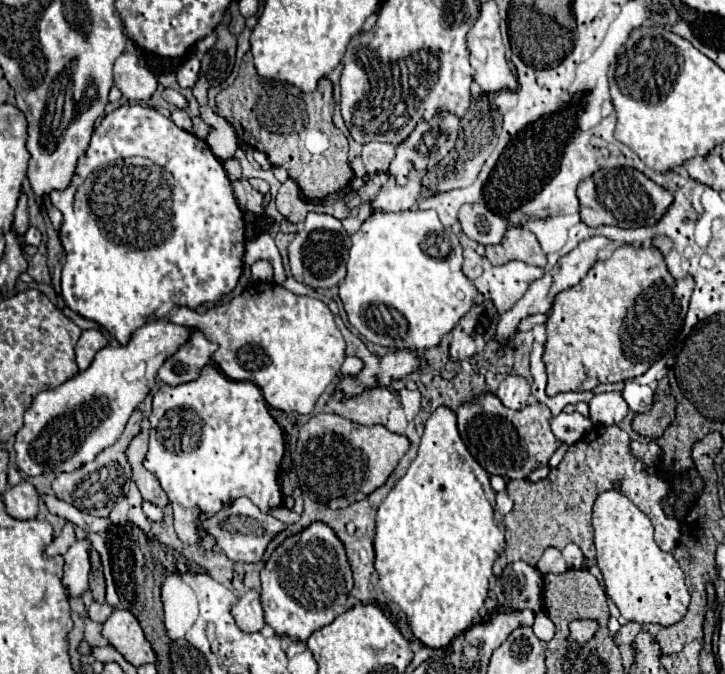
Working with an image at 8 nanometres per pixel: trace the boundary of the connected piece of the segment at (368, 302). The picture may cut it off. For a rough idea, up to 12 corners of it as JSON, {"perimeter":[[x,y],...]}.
{"perimeter":[[375,210],[351,236],[349,322],[435,348],[477,288],[435,210]]}

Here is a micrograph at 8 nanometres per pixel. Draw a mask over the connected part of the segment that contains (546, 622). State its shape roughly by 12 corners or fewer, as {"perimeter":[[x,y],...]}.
{"perimeter":[[543,612],[535,616],[533,632],[549,642],[555,626]]}

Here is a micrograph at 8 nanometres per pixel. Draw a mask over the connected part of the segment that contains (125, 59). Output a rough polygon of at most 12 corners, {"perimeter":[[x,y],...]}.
{"perimeter":[[123,54],[113,68],[115,86],[127,100],[149,100],[153,72],[137,54]]}

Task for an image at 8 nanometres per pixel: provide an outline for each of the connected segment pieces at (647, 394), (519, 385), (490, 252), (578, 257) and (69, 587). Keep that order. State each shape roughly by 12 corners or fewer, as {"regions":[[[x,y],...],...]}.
{"regions":[[[627,380],[623,398],[633,412],[647,412],[653,390]],[[507,376],[497,398],[511,410],[525,408],[531,386]],[[527,228],[507,230],[503,244],[487,246],[493,266],[521,260],[543,268],[547,258]],[[583,240],[563,256],[509,312],[495,340],[507,344],[523,318],[549,312],[555,296],[589,272],[611,240]],[[77,540],[63,556],[61,584],[69,598],[89,588],[89,542]]]}

